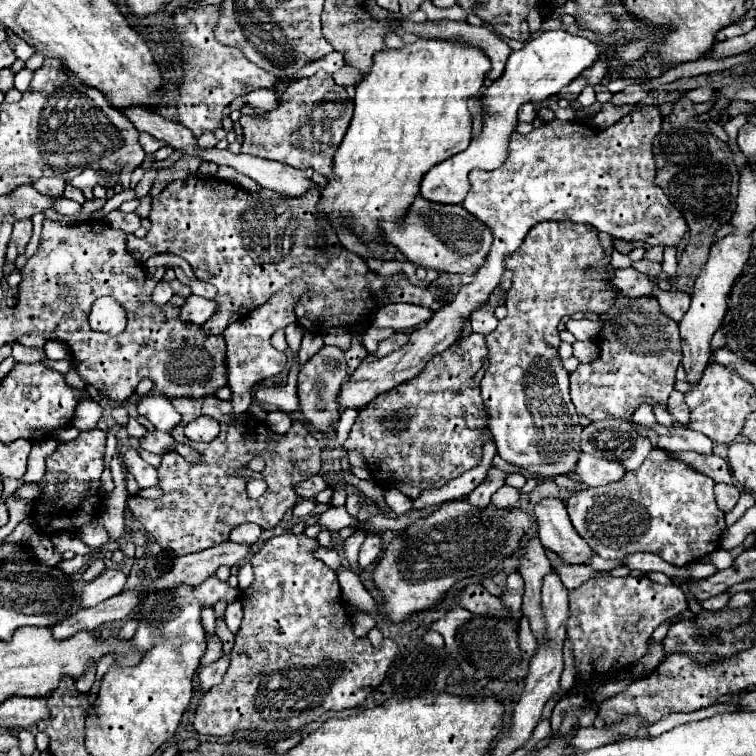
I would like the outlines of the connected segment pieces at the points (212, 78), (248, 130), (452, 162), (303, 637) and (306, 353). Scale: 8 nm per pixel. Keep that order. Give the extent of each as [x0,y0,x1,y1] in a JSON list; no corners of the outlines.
[[174,6,276,136],[240,70,354,176],[420,30,606,204],[194,534,396,736],[300,332,324,366]]

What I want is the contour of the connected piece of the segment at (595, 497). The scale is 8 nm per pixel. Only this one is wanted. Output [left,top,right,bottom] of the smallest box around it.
[566,448,726,566]

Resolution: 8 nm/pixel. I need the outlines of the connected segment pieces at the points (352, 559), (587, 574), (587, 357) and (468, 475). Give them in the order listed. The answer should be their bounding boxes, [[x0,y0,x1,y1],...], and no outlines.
[[344,532,366,572],[548,552,598,590],[574,342,598,362],[412,440,496,508]]

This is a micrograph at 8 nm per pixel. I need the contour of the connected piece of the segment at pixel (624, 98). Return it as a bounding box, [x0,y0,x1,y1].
[610,86,648,106]

